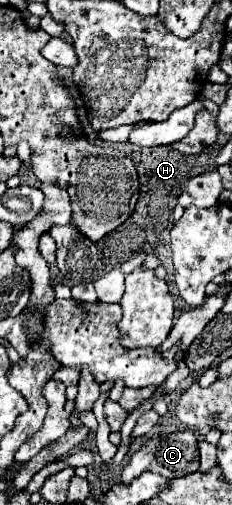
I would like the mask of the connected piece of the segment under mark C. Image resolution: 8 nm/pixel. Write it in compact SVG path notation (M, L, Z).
M175 432L175 434L159 434L153 436L141 450L137 450L129 464L125 466L123 474L121 474L121 482L129 484L133 478L137 478L141 472L155 472L161 474L163 478L179 478L179 476L187 476L191 472L199 470L199 450L197 450L197 438L193 432Z

